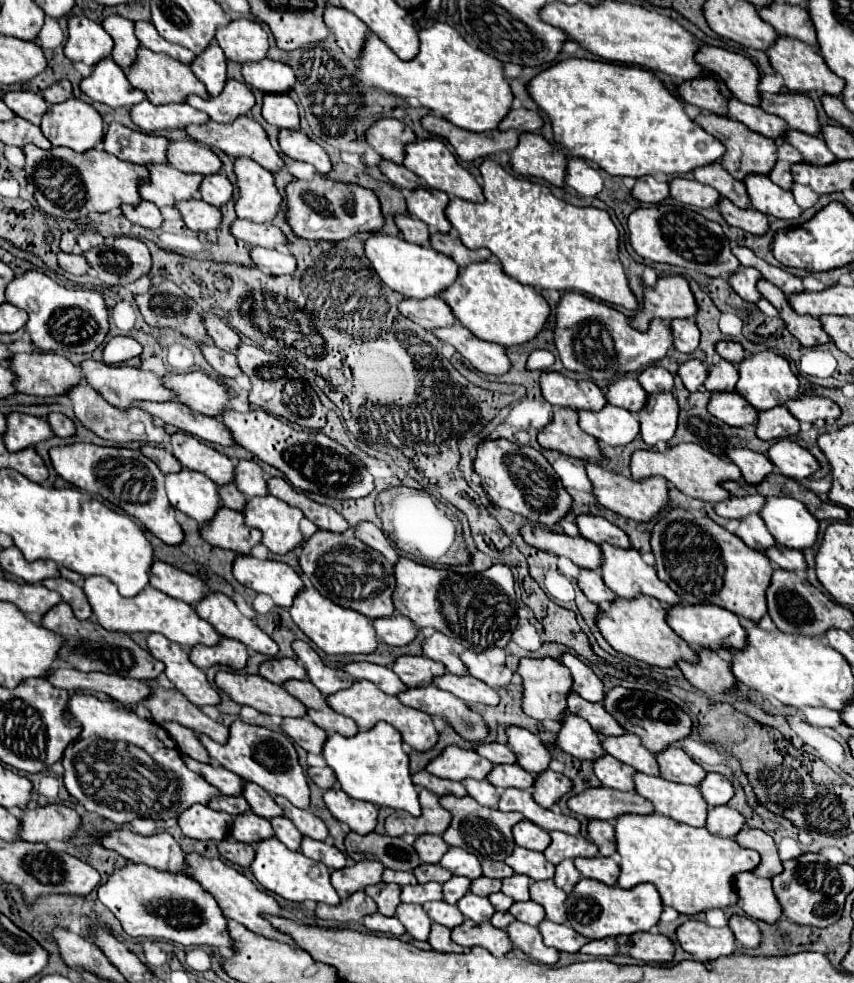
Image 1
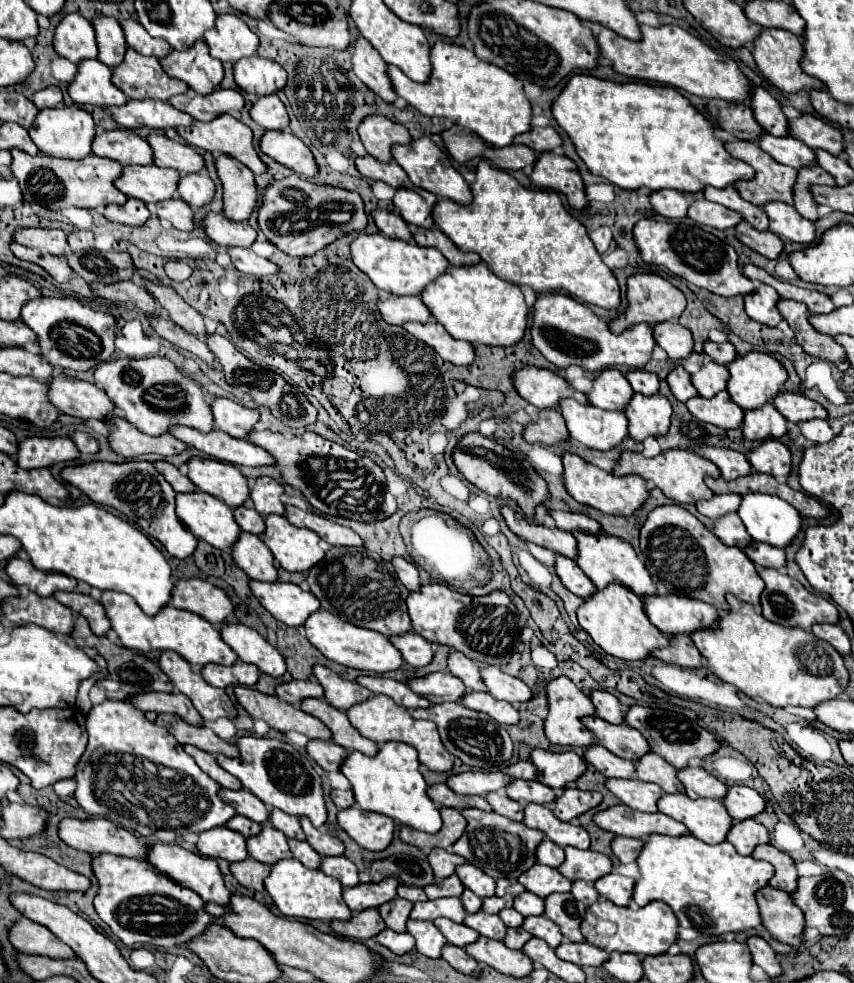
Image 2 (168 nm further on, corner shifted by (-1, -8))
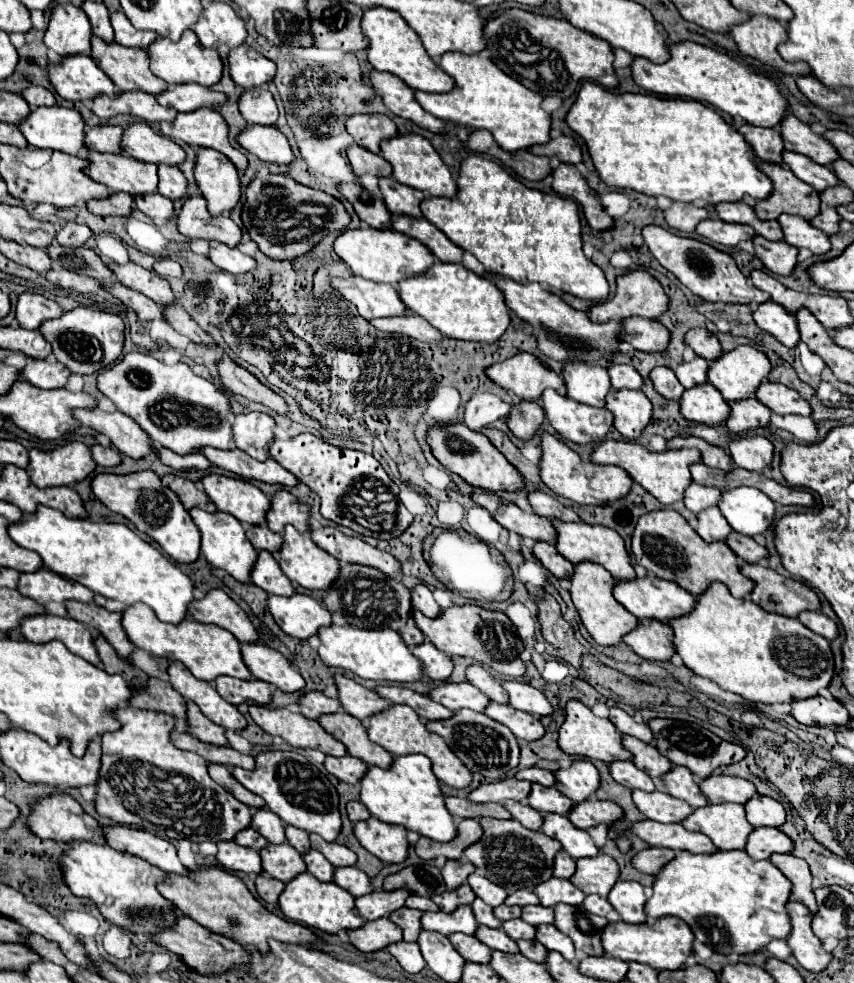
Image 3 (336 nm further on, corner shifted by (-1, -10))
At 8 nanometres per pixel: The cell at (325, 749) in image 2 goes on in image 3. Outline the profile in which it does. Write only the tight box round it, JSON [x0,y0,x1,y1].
[324,756,366,784]

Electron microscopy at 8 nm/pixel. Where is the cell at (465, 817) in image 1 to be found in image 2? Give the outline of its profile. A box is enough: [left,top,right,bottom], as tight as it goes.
[450,808,546,880]

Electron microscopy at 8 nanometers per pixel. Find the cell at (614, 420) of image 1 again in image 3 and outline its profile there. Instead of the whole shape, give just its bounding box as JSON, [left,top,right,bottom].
[542,388,614,444]

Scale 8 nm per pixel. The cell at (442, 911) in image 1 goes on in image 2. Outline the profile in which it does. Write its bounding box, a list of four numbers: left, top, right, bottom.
[434,918,480,948]

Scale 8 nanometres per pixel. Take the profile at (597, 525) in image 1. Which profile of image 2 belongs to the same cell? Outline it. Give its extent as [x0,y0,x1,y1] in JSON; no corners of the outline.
[548,510,602,534]

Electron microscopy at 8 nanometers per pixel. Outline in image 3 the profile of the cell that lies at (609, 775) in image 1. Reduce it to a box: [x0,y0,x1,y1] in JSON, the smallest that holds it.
[632,790,692,824]

